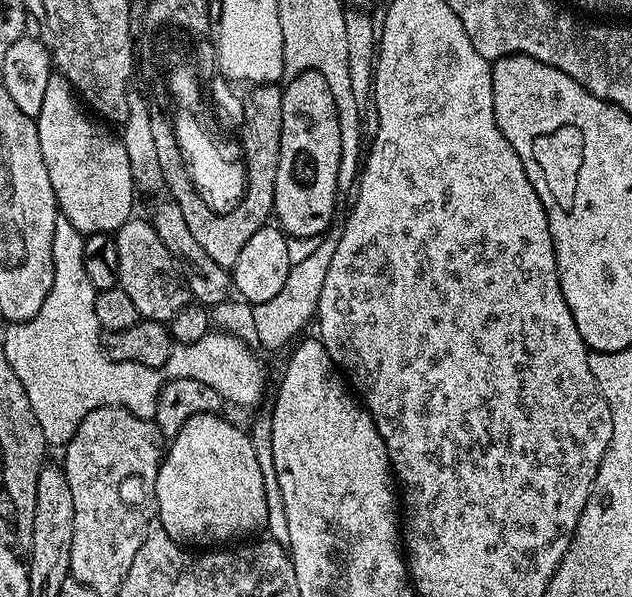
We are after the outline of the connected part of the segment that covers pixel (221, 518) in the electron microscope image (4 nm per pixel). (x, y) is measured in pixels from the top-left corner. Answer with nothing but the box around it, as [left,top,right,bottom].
[156,412,267,546]

